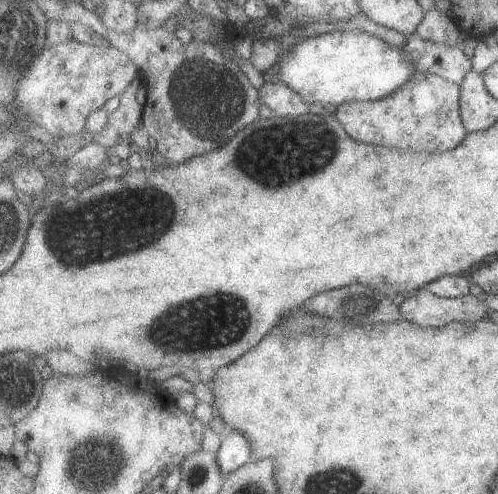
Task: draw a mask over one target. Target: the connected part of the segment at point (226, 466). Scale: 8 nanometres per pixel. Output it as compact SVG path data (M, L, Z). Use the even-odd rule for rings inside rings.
M233 428L226 429L221 434L221 447L217 451L216 458L225 478L233 471L254 461L249 439Z

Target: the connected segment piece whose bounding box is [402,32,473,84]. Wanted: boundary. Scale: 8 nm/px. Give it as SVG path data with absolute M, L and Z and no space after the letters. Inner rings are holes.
M417 32L411 36L406 36L402 50L410 63L414 65L414 70L417 73L436 74L455 84L461 84L466 79L467 73L473 68L471 59L465 56L465 52L461 50L459 45L450 47L446 44L434 43L421 38Z

